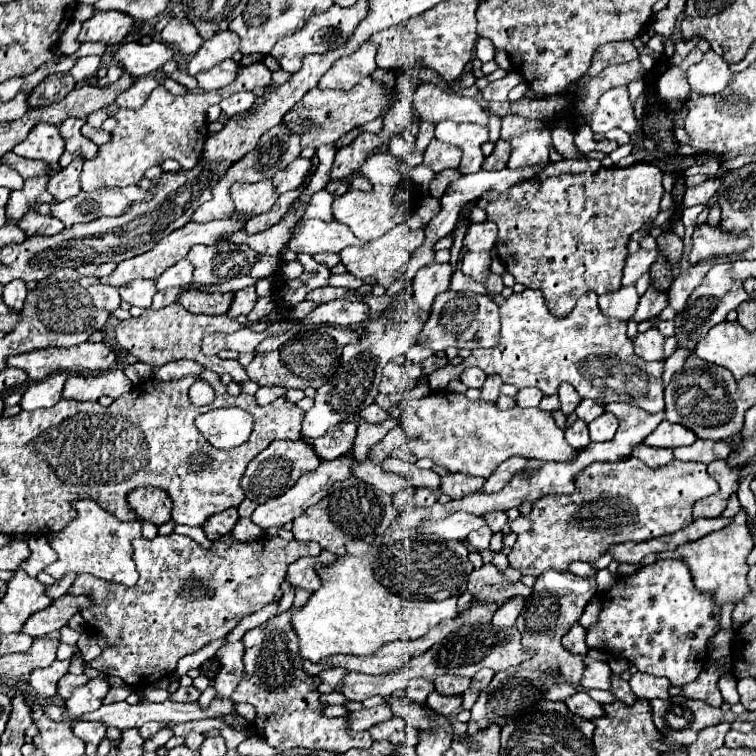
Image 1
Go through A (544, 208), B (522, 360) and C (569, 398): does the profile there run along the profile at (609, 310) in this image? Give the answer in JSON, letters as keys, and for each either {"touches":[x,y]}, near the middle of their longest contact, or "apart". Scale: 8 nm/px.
{"A":{"touches":[611,292]},"B":{"touches":[605,315]},"C":"apart"}

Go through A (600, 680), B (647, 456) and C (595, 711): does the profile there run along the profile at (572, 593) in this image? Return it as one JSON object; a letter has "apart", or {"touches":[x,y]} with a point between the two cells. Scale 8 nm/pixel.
{"A":{"touches":[585,670]},"B":"apart","C":{"touches":[570,696]}}

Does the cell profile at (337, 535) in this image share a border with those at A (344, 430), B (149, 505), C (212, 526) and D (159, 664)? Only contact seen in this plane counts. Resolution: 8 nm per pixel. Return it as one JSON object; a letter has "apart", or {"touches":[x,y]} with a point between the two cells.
{"A":"apart","B":"apart","C":"apart","D":{"touches":[310,541]}}

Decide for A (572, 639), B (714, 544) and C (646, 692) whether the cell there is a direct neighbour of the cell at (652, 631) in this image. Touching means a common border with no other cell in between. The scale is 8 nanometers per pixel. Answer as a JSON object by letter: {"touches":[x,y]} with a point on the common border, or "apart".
{"A":{"touches":[585,639]},"B":{"touches":[697,587]},"C":{"touches":[656,675]}}

